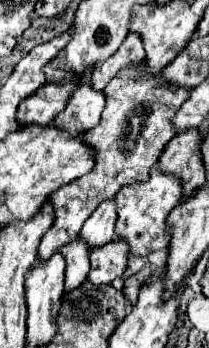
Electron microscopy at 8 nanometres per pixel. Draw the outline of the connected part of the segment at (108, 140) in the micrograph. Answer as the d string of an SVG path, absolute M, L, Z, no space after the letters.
M146 59L128 65L104 87L106 107L102 111L100 123L84 135L84 139L96 149L96 167L92 173L60 187L50 197L56 219L52 229L48 229L40 241L38 259L48 259L58 247L74 241L98 203L114 197L122 185L130 185L132 181L148 181L150 169L158 165L166 143L176 135L172 119L192 91L168 83L166 79L159 79L161 72L148 73L146 67Z

